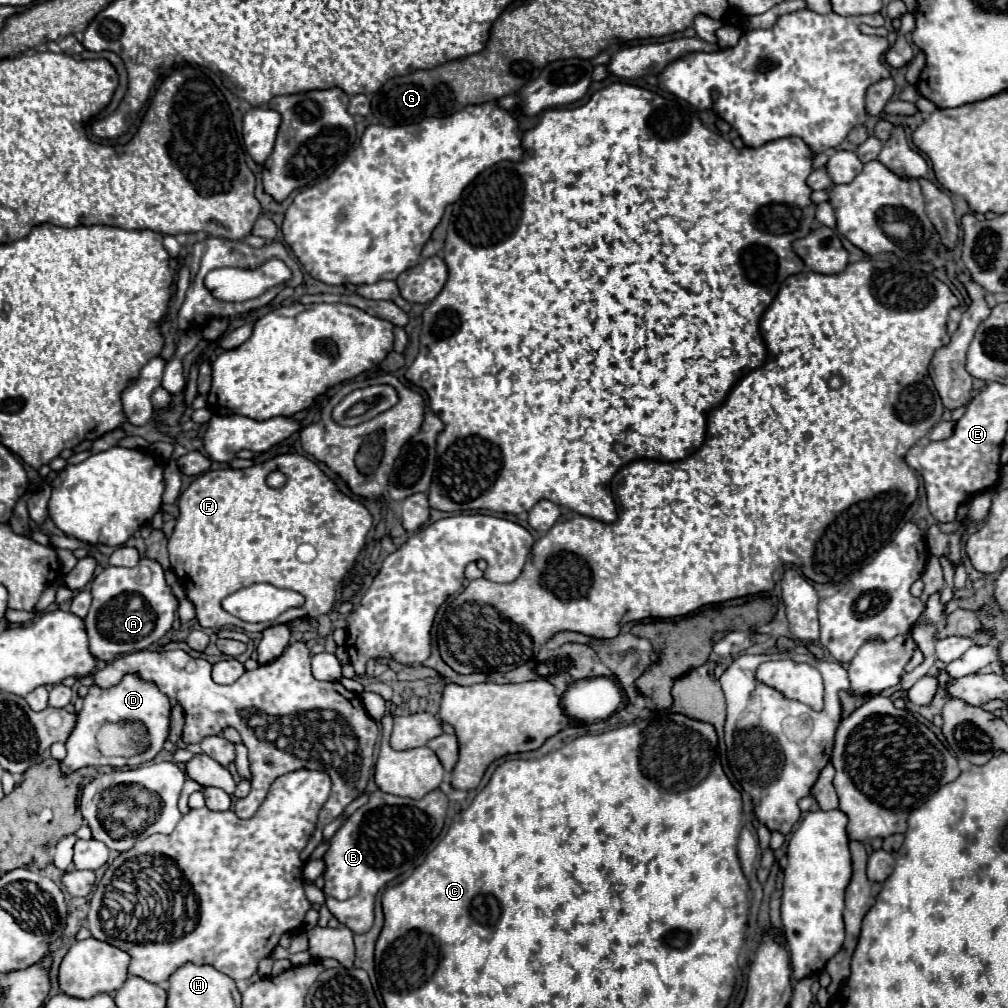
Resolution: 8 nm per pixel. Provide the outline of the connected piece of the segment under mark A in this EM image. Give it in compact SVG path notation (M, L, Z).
M140 559L136 567L104 567L90 587L92 605L84 617L90 653L102 661L142 651L160 641L174 623L178 599L164 581L164 571L154 559Z

